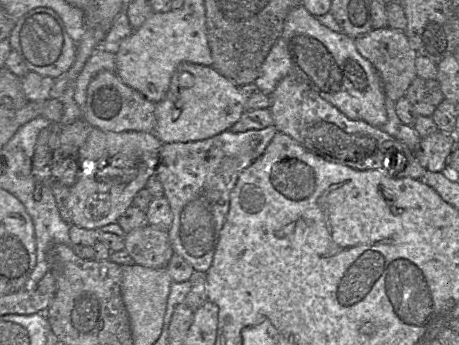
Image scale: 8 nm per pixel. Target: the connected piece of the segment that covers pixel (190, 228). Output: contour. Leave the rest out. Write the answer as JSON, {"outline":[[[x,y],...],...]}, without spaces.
{"outline":[[[274,125],[245,132],[226,130],[200,141],[161,145],[155,175],[163,186],[163,197],[167,199],[172,213],[172,223],[167,231],[169,241],[173,253],[181,256],[195,272],[206,273],[211,267],[220,231],[229,210],[230,193],[240,173],[263,154],[277,132]]]}

